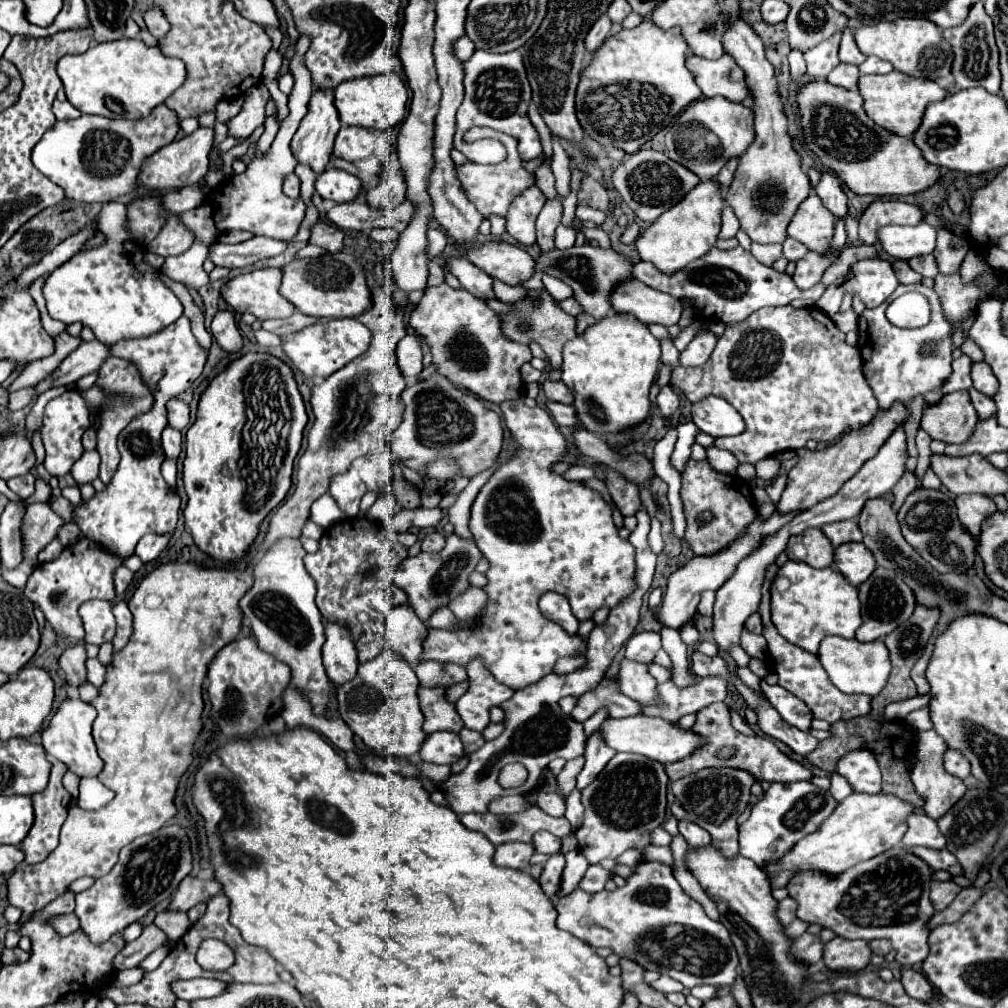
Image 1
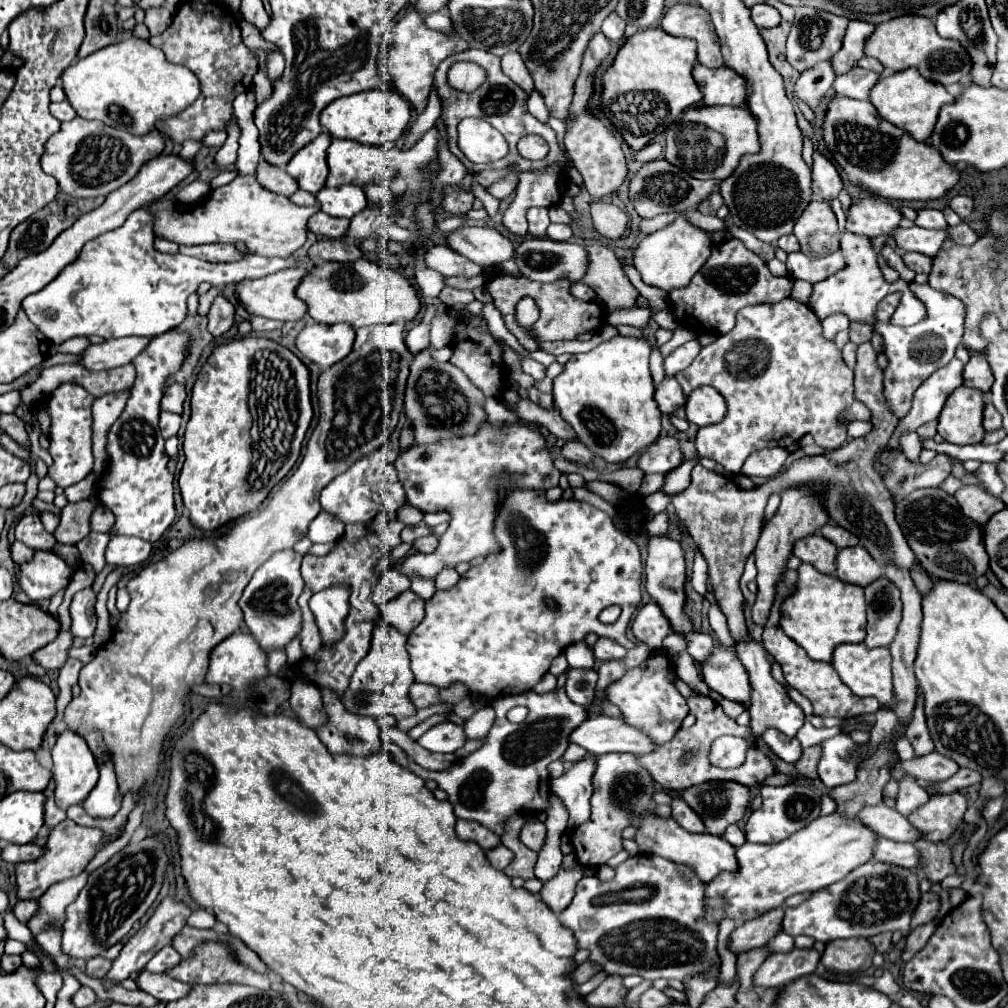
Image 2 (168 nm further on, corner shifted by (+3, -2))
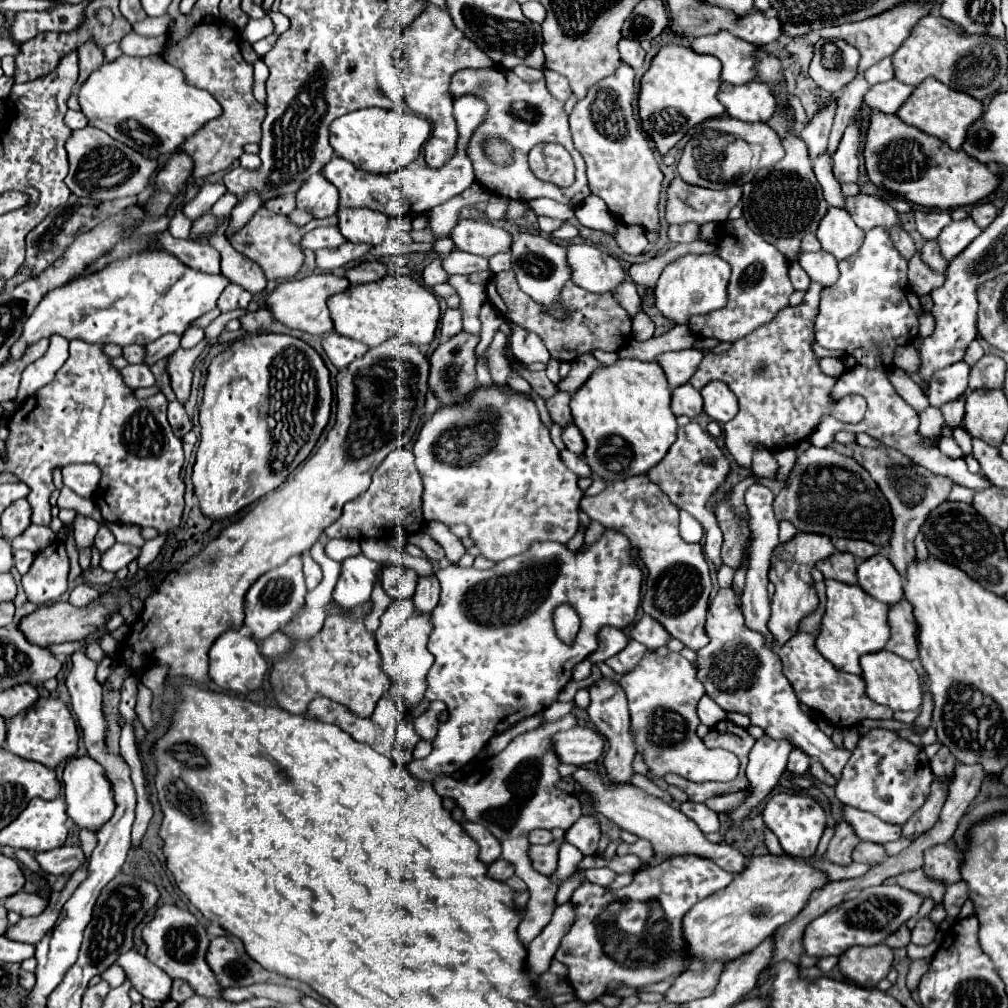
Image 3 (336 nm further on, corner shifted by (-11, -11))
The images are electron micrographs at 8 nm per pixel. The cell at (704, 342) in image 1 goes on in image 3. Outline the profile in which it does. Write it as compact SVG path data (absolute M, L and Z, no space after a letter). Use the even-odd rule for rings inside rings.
M688 348L688 350L680 350L680 352L660 354L660 356L656 356L656 362L662 366L670 388L678 388L690 380L690 376L698 368L702 356L704 354L700 350Z

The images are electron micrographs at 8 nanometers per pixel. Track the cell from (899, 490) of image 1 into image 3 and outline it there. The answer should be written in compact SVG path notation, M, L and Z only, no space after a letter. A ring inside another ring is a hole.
M892 368L888 374L888 380L892 382L894 390L916 410L922 412L928 406L928 398L922 394L922 390L918 388L918 384L904 372L898 368Z

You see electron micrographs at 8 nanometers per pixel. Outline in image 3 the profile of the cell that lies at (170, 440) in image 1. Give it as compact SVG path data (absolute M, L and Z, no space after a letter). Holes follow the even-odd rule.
M174 400L174 402L168 404L168 422L170 422L170 426L172 426L172 430L174 430L174 434L178 438L182 438L192 428L188 414L186 414L184 406L178 400Z

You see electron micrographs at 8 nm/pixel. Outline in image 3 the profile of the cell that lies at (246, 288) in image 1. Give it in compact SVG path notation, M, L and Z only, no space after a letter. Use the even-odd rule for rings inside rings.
M330 272L312 274L302 280L290 280L290 282L278 284L276 290L268 296L268 306L270 306L270 312L276 320L280 320L282 324L286 324L294 330L302 330L308 334L328 334L334 328L332 328L332 318L328 314L326 300L336 292L346 292L348 288L350 288L348 278L340 278Z

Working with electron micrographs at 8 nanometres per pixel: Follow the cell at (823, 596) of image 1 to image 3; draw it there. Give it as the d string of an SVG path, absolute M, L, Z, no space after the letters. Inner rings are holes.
M826 580L826 596L826 614L822 618L822 630L816 640L816 648L838 670L844 670L848 674L862 674L860 658L864 654L884 650L890 638L890 626L886 620L890 606L874 600L860 586L842 584L836 580Z

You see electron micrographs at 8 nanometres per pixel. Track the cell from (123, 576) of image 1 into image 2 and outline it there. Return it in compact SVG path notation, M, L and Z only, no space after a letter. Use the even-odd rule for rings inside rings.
M88 533L80 541L80 557L82 557L84 563L94 567L96 575L106 567L104 553L106 553L108 541L110 541L110 537L106 533Z

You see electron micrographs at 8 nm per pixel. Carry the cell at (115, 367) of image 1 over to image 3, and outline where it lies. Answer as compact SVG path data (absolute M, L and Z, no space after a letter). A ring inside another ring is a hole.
M128 364L126 368L120 370L124 376L124 382L130 388L140 388L140 386L154 386L154 374L146 364Z

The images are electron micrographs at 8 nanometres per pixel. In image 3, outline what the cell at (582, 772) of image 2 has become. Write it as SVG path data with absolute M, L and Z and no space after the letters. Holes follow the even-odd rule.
M582 816L570 830L566 830L566 842L576 846L582 854L594 856L598 852L600 842L600 826L596 818Z

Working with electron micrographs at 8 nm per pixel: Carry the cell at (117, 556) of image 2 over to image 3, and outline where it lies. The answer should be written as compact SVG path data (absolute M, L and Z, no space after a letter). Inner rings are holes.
M116 542L100 556L100 568L104 568L106 572L118 572L122 566L128 566L134 558L138 558L138 554L140 550L136 546Z

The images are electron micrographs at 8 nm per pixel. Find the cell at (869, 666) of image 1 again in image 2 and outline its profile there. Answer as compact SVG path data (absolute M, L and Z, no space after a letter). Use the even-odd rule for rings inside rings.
M842 643L834 649L830 663L836 669L836 673L840 675L840 679L844 681L844 685L848 685L852 689L852 693L856 693L858 697L876 697L884 705L884 703L890 703L894 699L890 661L892 659L890 659L888 647L868 649L864 643L856 643L856 645Z

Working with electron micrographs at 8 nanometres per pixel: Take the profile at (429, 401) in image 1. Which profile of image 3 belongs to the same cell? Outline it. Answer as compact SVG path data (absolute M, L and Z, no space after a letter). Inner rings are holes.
M458 332L454 338L442 342L430 356L430 388L434 390L434 394L438 396L438 400L442 404L454 404L460 402L466 394L470 394L476 388L476 356L474 356L474 348L480 342L480 336L476 334L468 334L468 332Z

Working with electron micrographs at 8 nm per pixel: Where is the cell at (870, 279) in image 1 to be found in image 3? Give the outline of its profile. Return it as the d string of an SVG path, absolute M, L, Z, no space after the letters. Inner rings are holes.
M874 228L866 232L862 248L850 258L838 264L840 278L834 286L826 286L820 292L820 312L816 316L814 334L816 342L826 350L842 352L844 356L852 356L856 360L854 368L838 376L834 390L830 392L832 402L842 400L848 394L864 396L868 404L868 412L858 424L844 424L836 418L822 418L812 434L814 446L828 446L838 430L848 432L866 432L878 442L892 446L906 454L912 462L924 466L932 474L950 478L954 484L984 490L990 482L980 474L970 474L964 458L950 458L940 452L936 444L926 444L926 438L920 436L918 412L906 404L888 380L888 372L892 368L894 350L898 346L912 344L918 338L918 318L906 300L908 278L906 278L906 260L896 250L890 234L882 228Z

